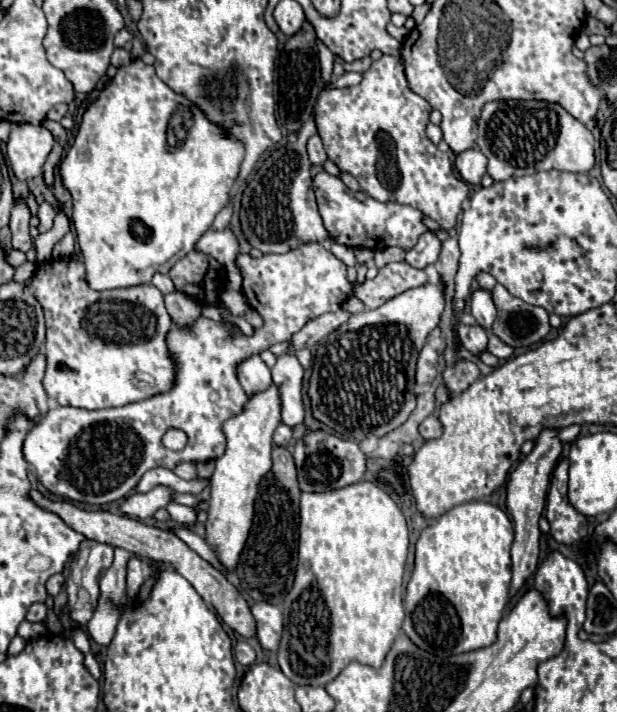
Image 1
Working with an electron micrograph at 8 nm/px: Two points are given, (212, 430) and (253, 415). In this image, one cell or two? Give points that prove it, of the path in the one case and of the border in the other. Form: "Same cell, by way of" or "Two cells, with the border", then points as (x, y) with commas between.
Two cells, with the border (215, 461), (224, 455), (227, 448), (226, 435), (223, 431), (224, 422), (227, 422), (232, 416), (240, 415), (244, 411), (249, 399)

